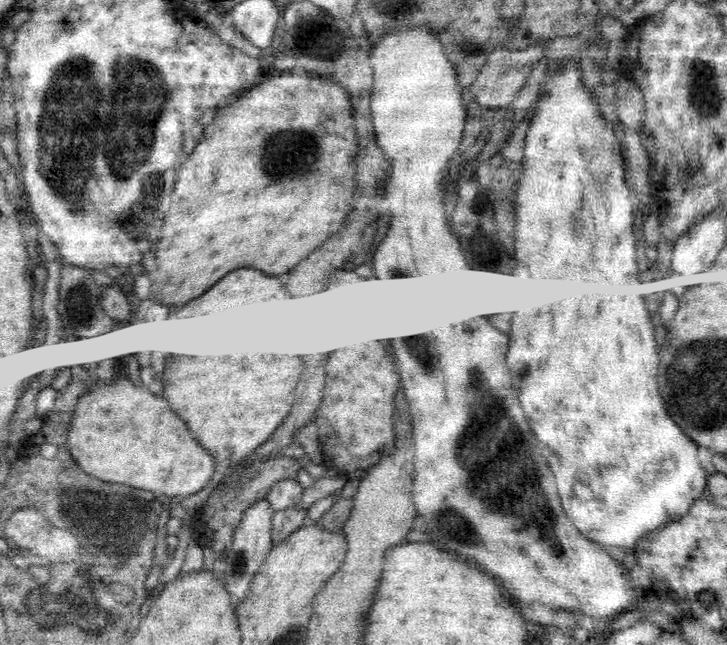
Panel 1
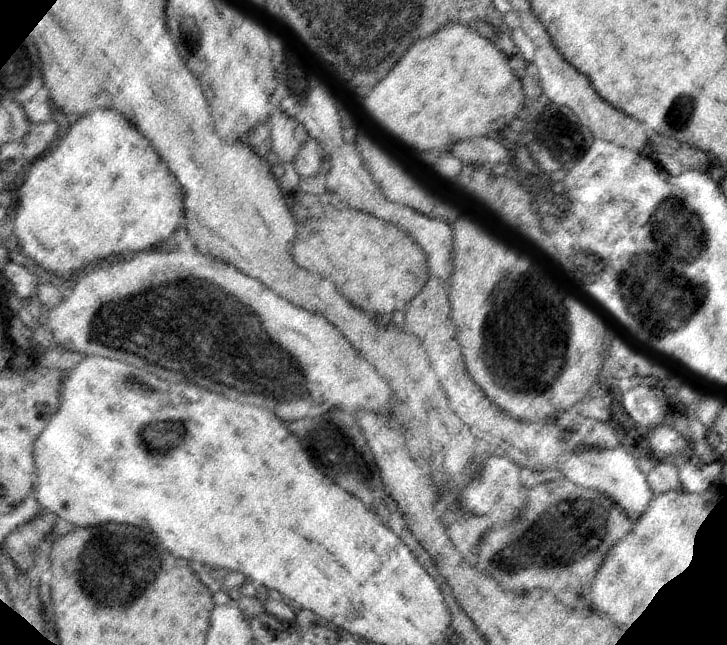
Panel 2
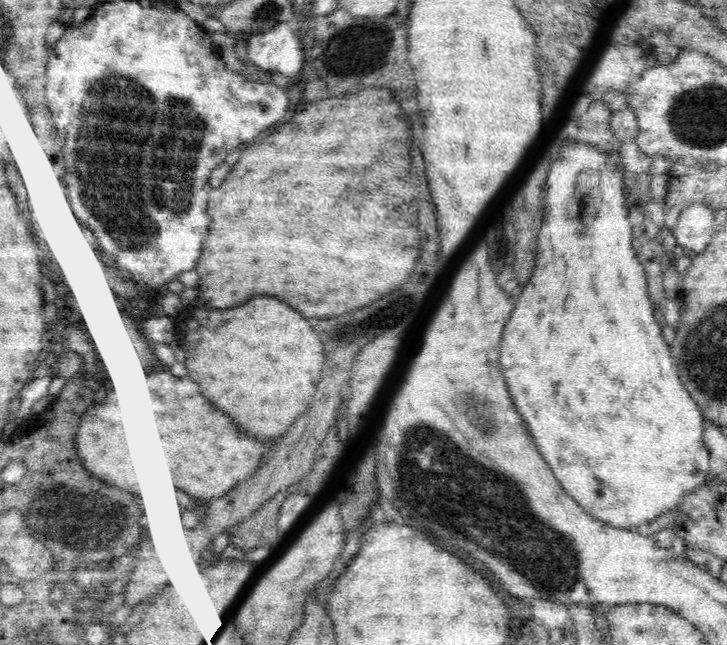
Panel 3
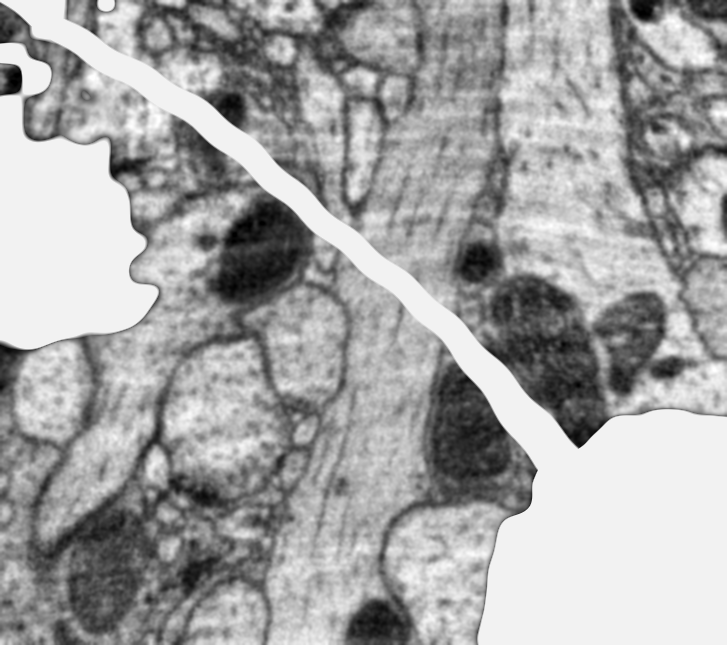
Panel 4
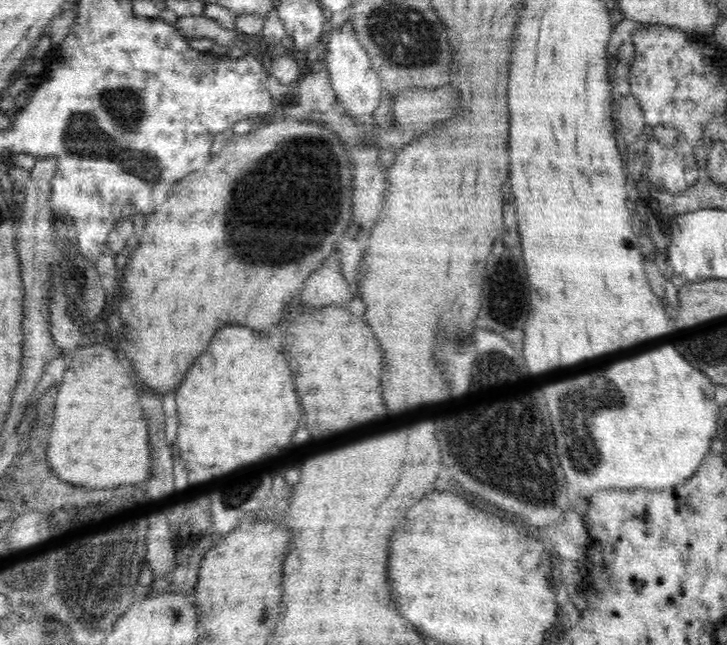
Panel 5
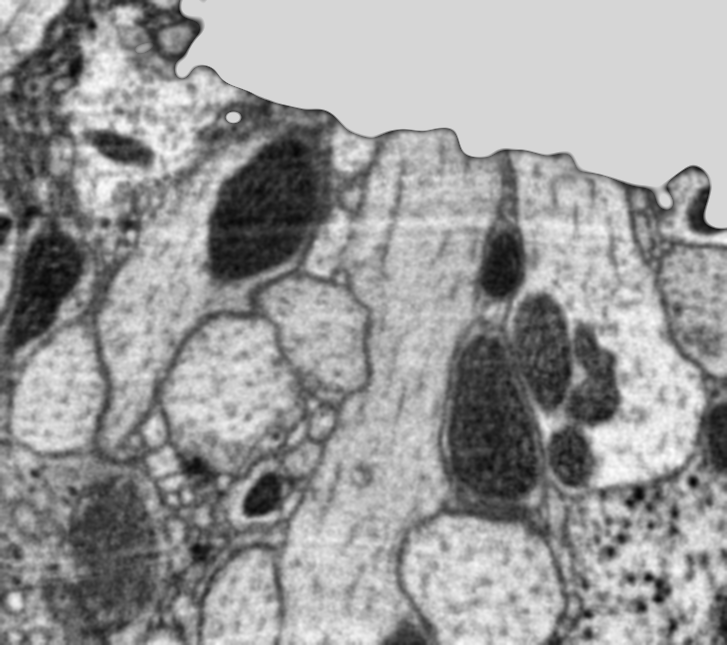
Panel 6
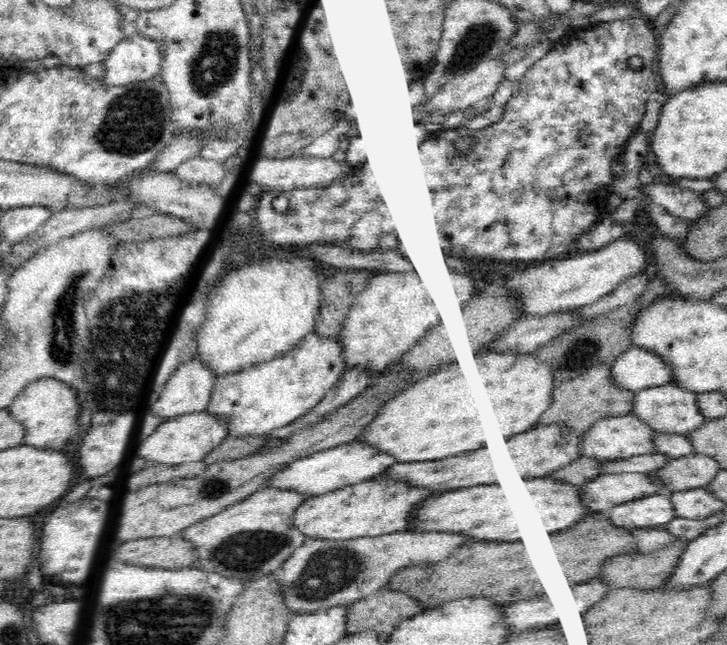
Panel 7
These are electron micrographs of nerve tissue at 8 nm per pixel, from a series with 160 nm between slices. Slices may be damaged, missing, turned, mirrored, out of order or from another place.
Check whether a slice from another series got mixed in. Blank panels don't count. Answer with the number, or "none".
7

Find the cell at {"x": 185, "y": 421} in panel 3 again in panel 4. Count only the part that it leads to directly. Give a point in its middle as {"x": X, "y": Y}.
{"x": 51, "y": 401}

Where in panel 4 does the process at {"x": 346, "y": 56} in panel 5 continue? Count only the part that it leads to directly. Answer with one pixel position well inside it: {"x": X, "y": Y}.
{"x": 365, "y": 128}

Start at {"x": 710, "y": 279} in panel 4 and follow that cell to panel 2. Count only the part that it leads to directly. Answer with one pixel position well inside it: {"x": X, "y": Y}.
{"x": 131, "y": 618}

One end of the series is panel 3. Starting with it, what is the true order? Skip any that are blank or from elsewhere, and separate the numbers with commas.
3, 1, 2, 5, 6, 4

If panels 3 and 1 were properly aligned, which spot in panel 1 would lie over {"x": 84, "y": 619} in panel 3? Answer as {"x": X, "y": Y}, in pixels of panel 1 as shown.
{"x": 107, "y": 603}

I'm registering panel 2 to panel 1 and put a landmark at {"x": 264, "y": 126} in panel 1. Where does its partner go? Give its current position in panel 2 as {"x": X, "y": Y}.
{"x": 564, "y": 341}

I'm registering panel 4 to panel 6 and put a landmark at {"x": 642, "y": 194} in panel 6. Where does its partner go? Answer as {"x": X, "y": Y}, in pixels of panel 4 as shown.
{"x": 670, "y": 207}

